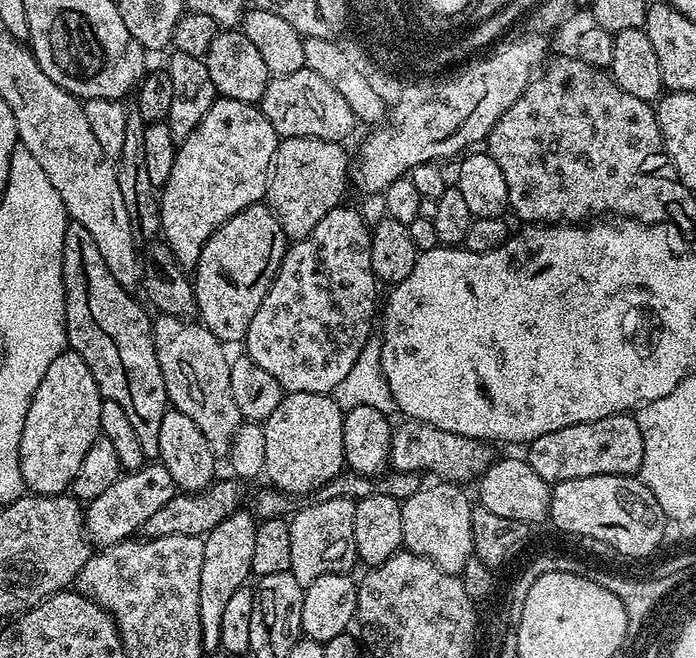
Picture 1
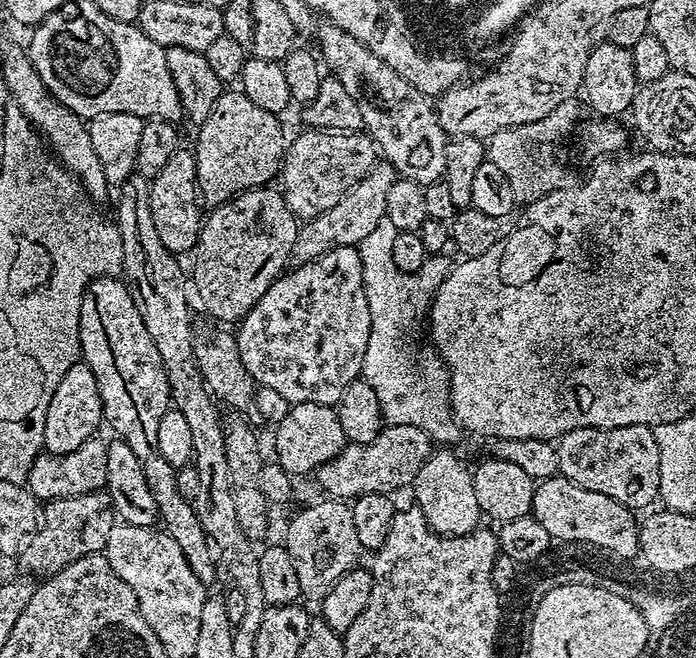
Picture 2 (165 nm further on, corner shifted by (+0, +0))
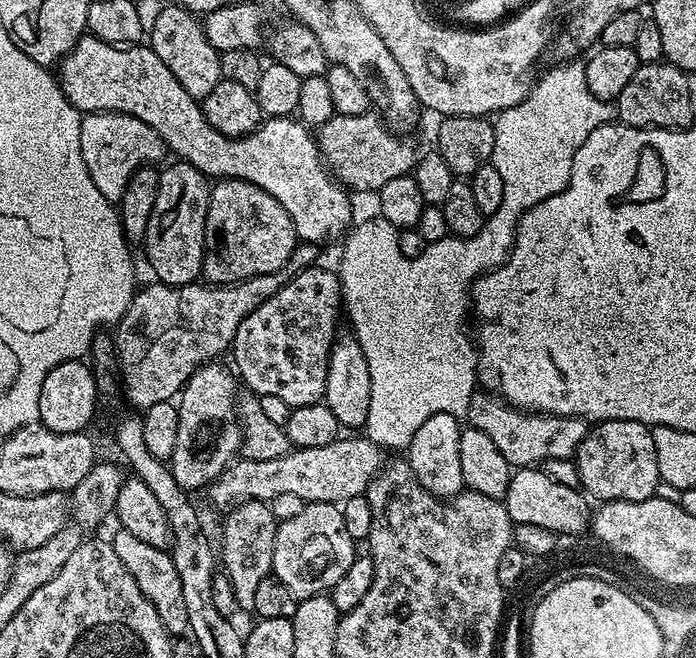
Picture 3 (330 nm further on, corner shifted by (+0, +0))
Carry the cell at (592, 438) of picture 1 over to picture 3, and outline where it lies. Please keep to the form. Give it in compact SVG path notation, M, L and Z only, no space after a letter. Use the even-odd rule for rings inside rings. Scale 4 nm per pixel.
M601 420L593 423L585 434L584 440L580 443L580 449L575 454L576 470L580 479L579 487L583 489L589 497L597 496L597 501L607 502L609 500L625 500L626 502L642 502L643 500L653 499L657 495L656 487L661 487L662 481L658 474L658 454L654 454L654 438L652 428L646 424L639 424L633 420Z

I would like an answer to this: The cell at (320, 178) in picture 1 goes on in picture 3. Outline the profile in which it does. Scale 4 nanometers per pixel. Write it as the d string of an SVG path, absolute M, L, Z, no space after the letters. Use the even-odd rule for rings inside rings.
M368 112L353 116L331 116L325 124L315 129L314 135L329 172L353 193L379 193L386 182L409 175L418 159L418 152L404 141L407 139L393 132L379 115Z

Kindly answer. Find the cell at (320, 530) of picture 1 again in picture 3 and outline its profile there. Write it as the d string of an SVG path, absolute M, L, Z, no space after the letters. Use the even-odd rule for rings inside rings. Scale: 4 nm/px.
M305 503L298 514L279 521L274 538L271 575L290 590L297 601L327 593L338 578L350 570L358 555L357 545L346 534L339 507L334 504Z

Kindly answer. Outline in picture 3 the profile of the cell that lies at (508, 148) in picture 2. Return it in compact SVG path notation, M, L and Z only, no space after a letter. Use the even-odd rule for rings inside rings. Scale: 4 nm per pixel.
M572 60L569 64L560 64L557 68L550 69L541 80L539 77L533 83L532 91L522 102L518 102L518 106L510 106L506 111L499 113L495 117L492 126L494 130L494 146L490 153L490 163L496 167L498 174L502 174L502 182L504 183L502 206L498 206L498 210L494 215L485 219L482 230L478 230L478 234L473 236L454 236L449 234L446 239L427 245L424 253L413 260L406 258L402 254L402 250L398 250L397 228L390 222L386 222L386 218L379 214L373 214L369 220L362 221L360 225L357 223L343 237L344 249L340 252L340 268L338 267L342 308L346 313L346 320L352 323L352 328L350 328L351 335L355 336L358 346L362 346L362 354L366 354L366 366L370 366L370 414L366 414L366 422L364 423L367 439L373 440L384 450L389 450L388 448L404 450L407 449L409 442L414 438L418 426L422 426L422 422L426 422L426 418L430 418L434 414L450 414L457 418L467 417L470 398L472 393L477 391L478 388L478 349L473 337L469 333L467 336L463 332L464 315L469 315L470 312L470 289L477 278L491 272L492 269L497 268L498 265L503 264L508 259L508 253L512 251L512 243L516 237L516 223L520 221L524 213L538 202L558 194L568 186L570 174L572 173L572 159L574 154L578 154L578 146L582 146L582 142L586 142L586 138L590 138L590 134L595 128L603 124L613 123L613 120L613 105L606 101L600 101L590 92L586 82L584 64L580 60L579 62Z

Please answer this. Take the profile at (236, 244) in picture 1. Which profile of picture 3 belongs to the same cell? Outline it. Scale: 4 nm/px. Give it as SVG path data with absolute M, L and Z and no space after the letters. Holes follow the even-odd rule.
M216 180L208 194L206 226L204 227L204 270L203 279L215 286L217 284L236 284L258 274L279 272L288 263L288 258L296 248L298 237L296 227L282 210L278 198L270 198L266 190L254 186L245 180Z

